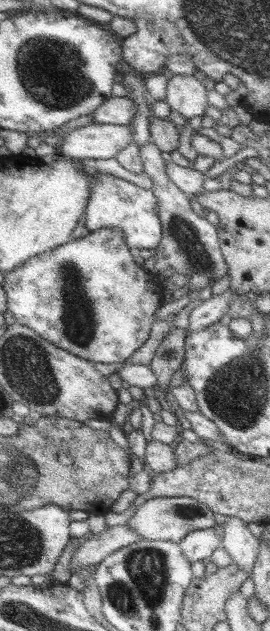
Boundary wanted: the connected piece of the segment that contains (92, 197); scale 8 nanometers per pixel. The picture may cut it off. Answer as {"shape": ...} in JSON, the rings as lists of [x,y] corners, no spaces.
{"shape":[[[87,170],[90,173],[90,191],[86,204],[85,228],[90,232],[102,228],[119,229],[129,248],[157,248],[162,237],[162,222],[158,215],[158,202],[151,189],[144,189],[109,173]]]}

